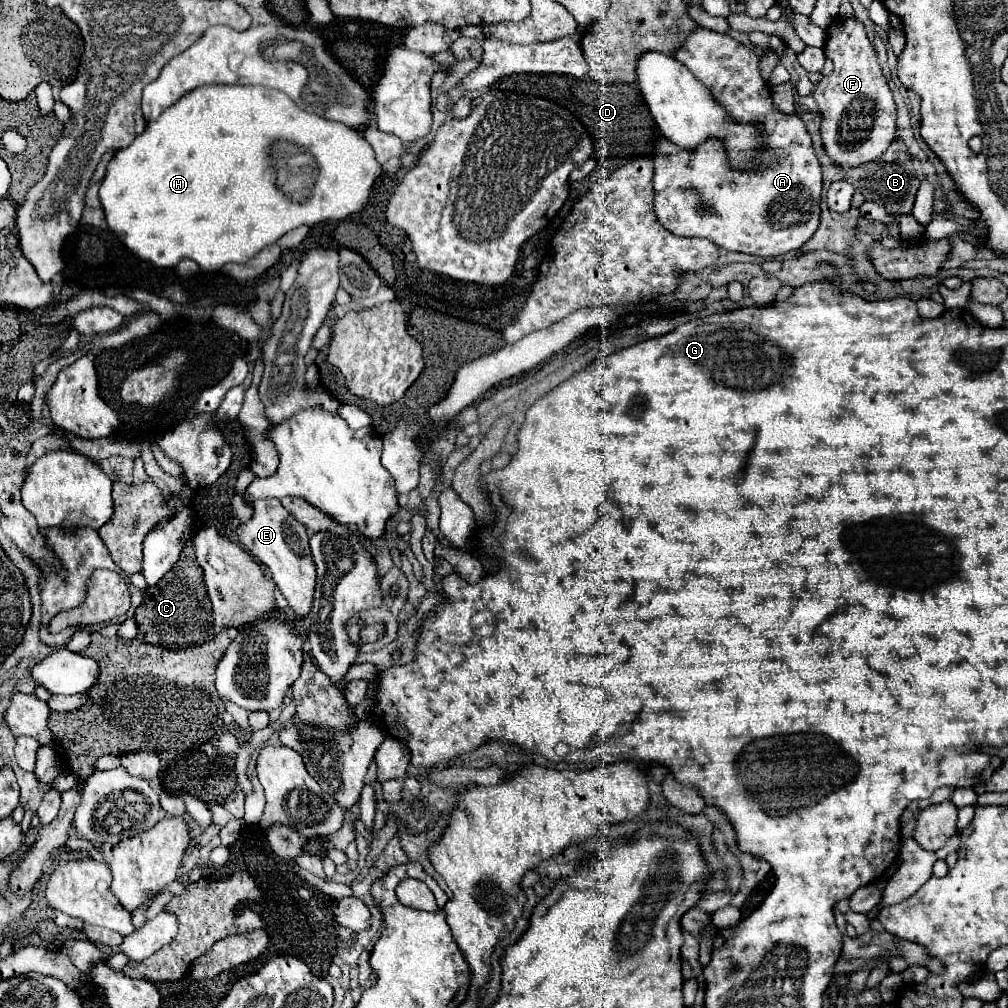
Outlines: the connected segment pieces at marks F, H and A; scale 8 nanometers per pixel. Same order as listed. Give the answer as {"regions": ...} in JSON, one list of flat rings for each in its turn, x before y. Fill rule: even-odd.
{"regions":[[[837,16,827,28,827,42,823,50,825,50,825,56,833,62,833,72,825,76,815,86,815,92,813,92,815,102,819,104,819,112,821,112,823,148,837,166,857,168,857,166,863,166,867,162,881,158,881,154,889,148,889,144,897,136,897,108,893,102,893,92,889,90,889,84,881,72,877,50,873,48,867,36,867,30,857,16,847,16,847,18]],[[213,84,213,86,201,86,201,88,185,94,183,98,179,98,155,122,147,124,145,132,139,134,133,140,131,146,123,148,123,150,117,150,113,154,109,166,107,166,105,178,103,178,101,188,99,188,99,198,101,198,101,206,103,206,105,220,107,220,109,228,129,248,129,252,135,254,139,260,147,260,147,262,151,262,155,266,161,266,161,268,173,268,183,258,191,258,205,272,215,272,227,262,245,262,245,260,249,260,261,248,277,242,283,234,287,234,289,230,293,230,293,228,297,228,301,224,313,226,317,222,327,222,327,220,345,220,347,216,361,212,363,206,369,200,369,192,373,188,373,182,380,175,381,166,377,164,371,146,367,144,367,140,357,130,353,130,353,128,341,124,341,122,331,122,331,120,325,120,325,118,321,118,317,114,309,114,309,112,301,110,287,94,269,90,265,86,237,86,237,84,235,86,221,86,221,84],[279,138,287,140,287,142,293,142,297,146,303,146,313,156,313,162,317,164,317,172,313,174,313,184,307,184,303,190,295,190,295,192,287,192,285,194,279,188,279,184,277,184,277,172,271,166,269,148]],[[695,24,695,30,687,34,679,50,673,54,673,58,685,64,691,70,691,74,711,90,711,96,721,102,721,106,731,118,735,118,739,124,759,126,759,138,763,146,755,150,751,168,741,170,731,166,723,142,715,138,707,138,707,142,703,142,703,146,697,146,695,150,679,150,679,146,667,142,667,138,659,134,653,144,655,152,651,154,651,160,655,168,653,210,661,226,665,226,671,234,681,238,705,238,725,250,745,252,763,258,771,258,801,248,819,226,821,166,813,152,811,136,803,120,797,114,783,114,779,110,775,112,769,84,763,80,759,70,759,54,755,54,751,48,747,48,745,44,737,42,727,34,719,34,701,24]]]}

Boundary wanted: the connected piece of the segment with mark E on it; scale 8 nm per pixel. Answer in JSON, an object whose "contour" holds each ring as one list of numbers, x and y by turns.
{"contour":[[255,500,251,520,239,524,237,528,239,542,261,562,271,574,273,582,285,596,287,604,295,610,297,616,305,618,311,606,311,596,315,590,315,564,309,550,309,534,301,522,295,522,291,514,279,500]]}

